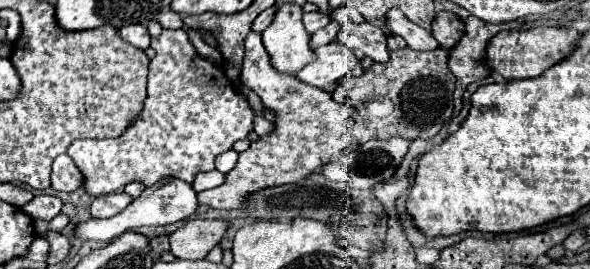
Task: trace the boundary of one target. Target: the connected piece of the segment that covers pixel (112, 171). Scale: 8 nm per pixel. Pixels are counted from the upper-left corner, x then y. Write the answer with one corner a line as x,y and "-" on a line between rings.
180,28
180,30
162,30
160,36
152,38
152,48
156,50
156,56
154,56
154,58
150,60
150,64
148,64
148,94
146,94
146,102
144,102
144,108
142,108
142,112
138,114
138,118
136,118
136,120
126,128
126,132
120,134
118,138
110,138
110,140
74,140
74,142
68,146
68,150
66,150
66,154
74,160
74,164
76,164
76,166
80,168
80,172
84,174
82,188
84,188
86,194
90,194
90,196
104,196
104,194
116,192
116,190
124,188
126,184
130,184
130,182
142,182
144,186
154,186
154,184
156,184
158,180
162,180
162,178
180,178
180,180
192,184
194,178
196,178
196,174
214,170
214,158
216,158
218,154
230,150
236,140
248,138
248,134
250,134
252,128
254,128
256,112
252,110
252,106
246,102
246,98
244,98
240,92
236,92
234,84
226,78
224,70
220,70
220,68
222,68
220,64
214,64
214,62
202,58
202,56
196,52
196,48
192,46
192,42
188,40
188,32
186,32
186,30
182,30
182,28

